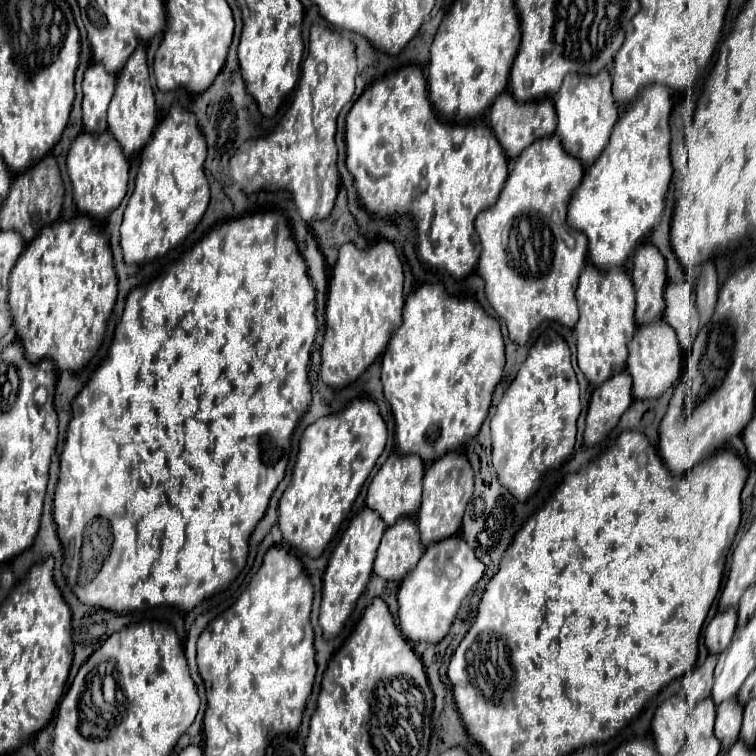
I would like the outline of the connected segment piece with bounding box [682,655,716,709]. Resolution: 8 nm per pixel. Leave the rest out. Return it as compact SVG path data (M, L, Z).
M708 655L704 665L690 669L682 677L682 687L686 693L686 701L690 703L690 709L706 697L710 697L712 683L714 683L714 667L716 667L716 655Z

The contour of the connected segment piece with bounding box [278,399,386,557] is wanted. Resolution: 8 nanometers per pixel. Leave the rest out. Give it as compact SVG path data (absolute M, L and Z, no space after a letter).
M356 399L342 413L326 415L304 431L290 485L282 493L278 507L278 527L292 549L310 557L324 553L384 447L386 423L378 407L368 399Z

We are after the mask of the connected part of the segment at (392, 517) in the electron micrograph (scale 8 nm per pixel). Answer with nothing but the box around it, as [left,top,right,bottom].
[366,453,424,525]

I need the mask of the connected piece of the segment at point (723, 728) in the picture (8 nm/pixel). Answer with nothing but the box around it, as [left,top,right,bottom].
[716,699,742,751]

